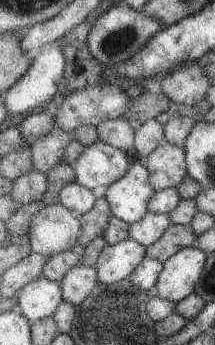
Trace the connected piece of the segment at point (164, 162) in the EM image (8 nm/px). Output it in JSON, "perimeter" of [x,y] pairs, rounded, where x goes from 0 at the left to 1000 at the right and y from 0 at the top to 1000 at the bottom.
{"perimeter":[[[758,409],[693,449],[656,461],[656,472],[693,499],[688,528],[716,557],[777,545],[809,545],[860,510],[856,432]]]}

